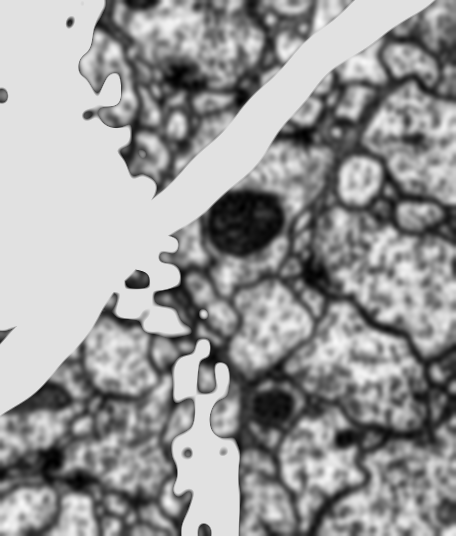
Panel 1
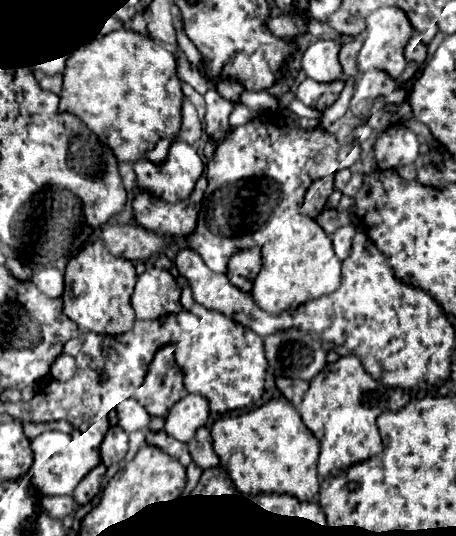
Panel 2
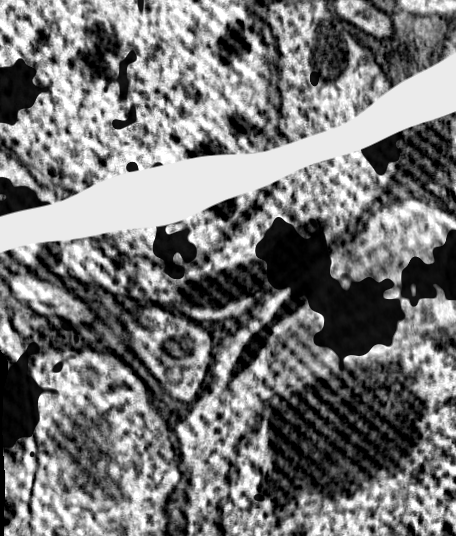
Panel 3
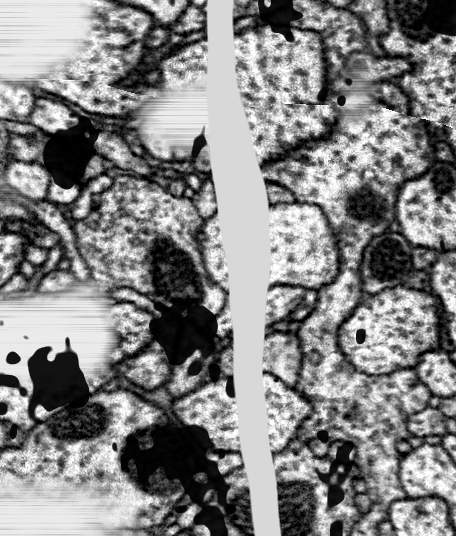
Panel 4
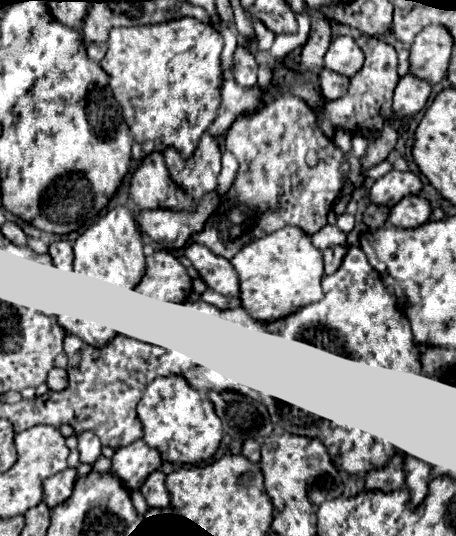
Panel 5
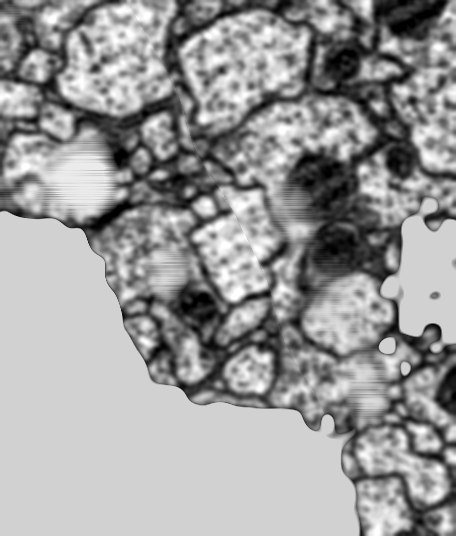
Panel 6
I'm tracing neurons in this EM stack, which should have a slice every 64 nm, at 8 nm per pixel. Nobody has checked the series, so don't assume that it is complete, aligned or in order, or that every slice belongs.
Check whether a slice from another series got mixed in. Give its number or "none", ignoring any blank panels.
3

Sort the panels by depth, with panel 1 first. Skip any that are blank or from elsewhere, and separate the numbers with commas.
1, 2, 4, 5, 6

